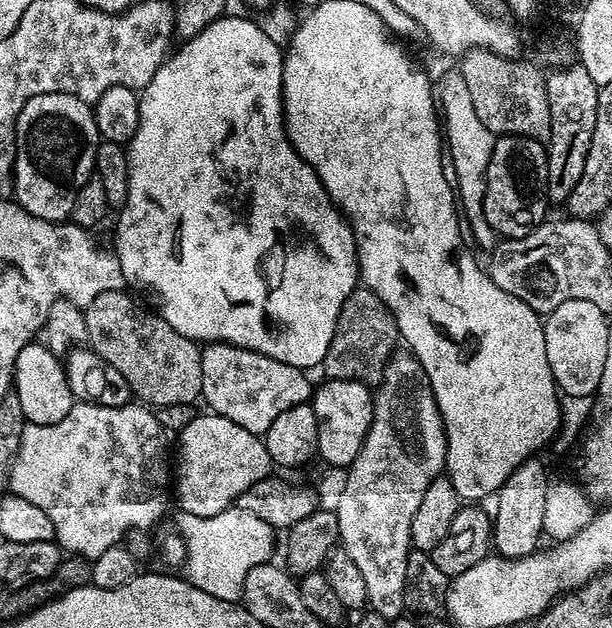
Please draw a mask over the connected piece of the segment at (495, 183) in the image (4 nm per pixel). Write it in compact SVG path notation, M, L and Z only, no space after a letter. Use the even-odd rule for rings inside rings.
M504 134L495 137L490 163L486 169L486 191L480 207L480 218L493 228L495 235L503 239L528 236L547 221L546 146L524 135Z

